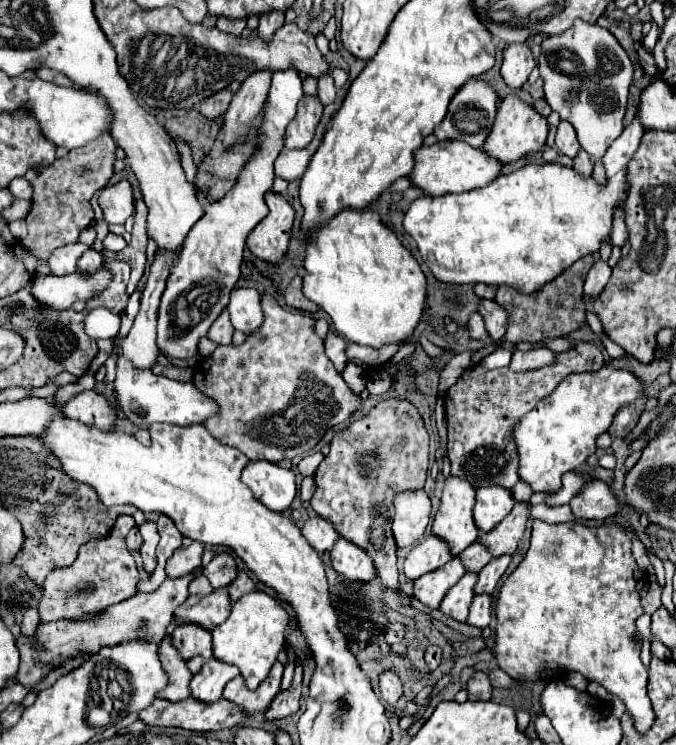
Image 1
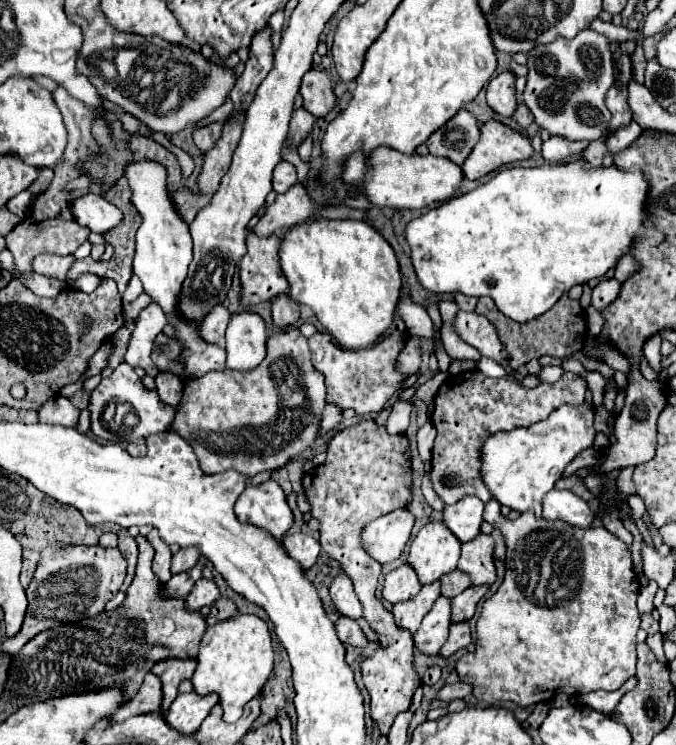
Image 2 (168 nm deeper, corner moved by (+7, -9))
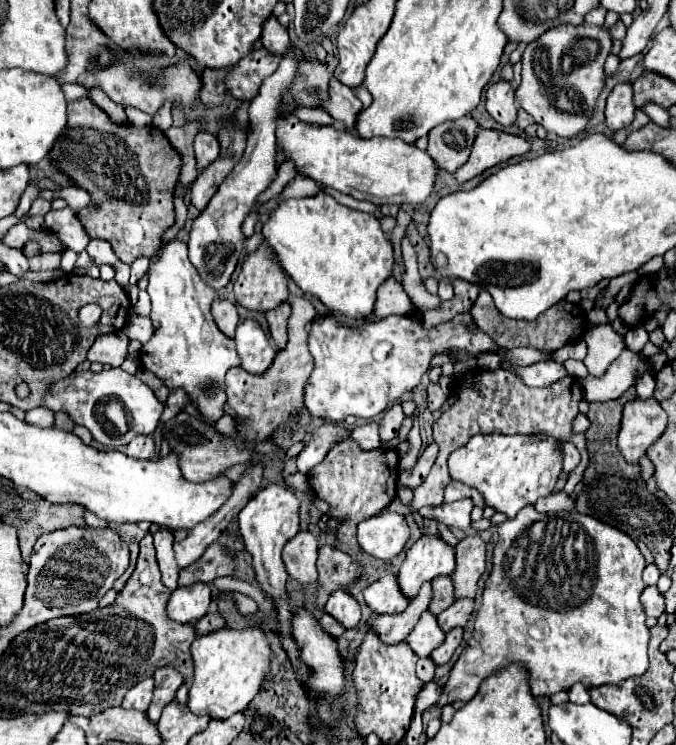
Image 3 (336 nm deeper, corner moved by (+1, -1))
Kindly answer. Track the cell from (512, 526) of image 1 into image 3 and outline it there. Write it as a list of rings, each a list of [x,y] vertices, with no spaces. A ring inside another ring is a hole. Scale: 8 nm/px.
[[[478,535],[466,537],[456,545],[456,569],[452,573],[456,599],[474,597],[478,581],[486,571],[486,541]]]

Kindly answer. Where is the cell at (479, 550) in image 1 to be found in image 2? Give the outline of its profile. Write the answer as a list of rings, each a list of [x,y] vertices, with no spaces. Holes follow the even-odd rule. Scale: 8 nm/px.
[[[458,569],[452,571],[450,575],[442,575],[440,583],[442,583],[440,595],[448,597],[448,599],[452,599],[454,595],[458,595],[470,587],[470,579],[466,579],[466,575],[462,575],[462,571],[458,571]]]

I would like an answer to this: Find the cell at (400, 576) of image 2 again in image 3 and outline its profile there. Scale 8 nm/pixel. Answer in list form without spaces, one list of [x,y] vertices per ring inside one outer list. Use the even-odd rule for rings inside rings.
[[[398,573],[384,575],[382,579],[378,579],[376,583],[368,585],[364,589],[364,599],[372,607],[372,611],[376,611],[376,613],[400,613],[408,607],[410,599],[400,591],[396,575]]]

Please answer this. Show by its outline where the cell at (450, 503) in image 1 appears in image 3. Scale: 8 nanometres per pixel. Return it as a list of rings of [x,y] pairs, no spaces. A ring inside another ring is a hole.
[[[424,533],[406,553],[406,561],[398,571],[400,589],[410,599],[416,597],[420,585],[438,575],[450,575],[456,567],[454,547],[440,535]]]

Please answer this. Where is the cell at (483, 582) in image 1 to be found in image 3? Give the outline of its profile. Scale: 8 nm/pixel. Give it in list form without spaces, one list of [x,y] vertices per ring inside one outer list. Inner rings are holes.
[[[458,599],[454,601],[454,605],[450,605],[446,611],[438,615],[438,623],[444,631],[450,631],[454,627],[464,627],[472,611],[474,611],[474,599]]]

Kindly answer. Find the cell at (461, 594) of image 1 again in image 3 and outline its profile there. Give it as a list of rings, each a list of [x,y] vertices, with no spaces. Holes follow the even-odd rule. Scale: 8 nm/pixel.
[[[424,611],[414,631],[408,635],[408,645],[418,657],[430,657],[430,653],[444,643],[444,631],[438,625],[438,617],[430,611]]]

